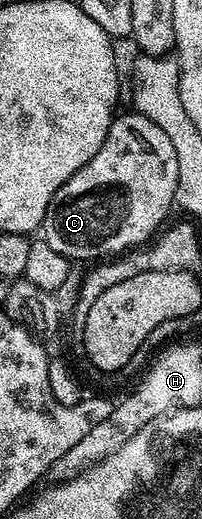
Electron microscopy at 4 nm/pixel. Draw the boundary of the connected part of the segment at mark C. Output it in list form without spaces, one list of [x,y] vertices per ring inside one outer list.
[[[119,113],[115,117],[104,144],[100,144],[100,152],[96,152],[96,156],[92,156],[92,160],[88,160],[88,164],[84,164],[84,168],[75,172],[67,182],[60,184],[48,204],[48,212],[40,227],[41,241],[75,263],[90,264],[141,247],[167,221],[165,218],[170,214],[170,206],[172,210],[175,205],[174,193],[180,176],[176,148],[172,148],[172,140],[168,140],[168,132],[164,132],[164,128],[152,124],[152,120],[143,114],[129,113]]]

